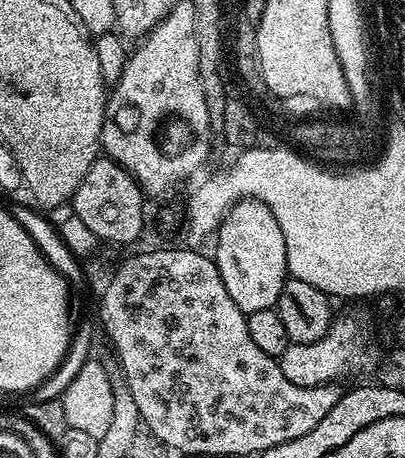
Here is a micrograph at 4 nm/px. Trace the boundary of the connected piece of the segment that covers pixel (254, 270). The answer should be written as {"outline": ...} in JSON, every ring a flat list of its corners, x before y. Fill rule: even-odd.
{"outline":[[257,199,237,200,217,228,215,240,215,262,223,285,227,285,227,293,231,293,231,301,246,315,259,309,276,308,289,266,283,229,279,229,279,221,275,221,271,209]]}

